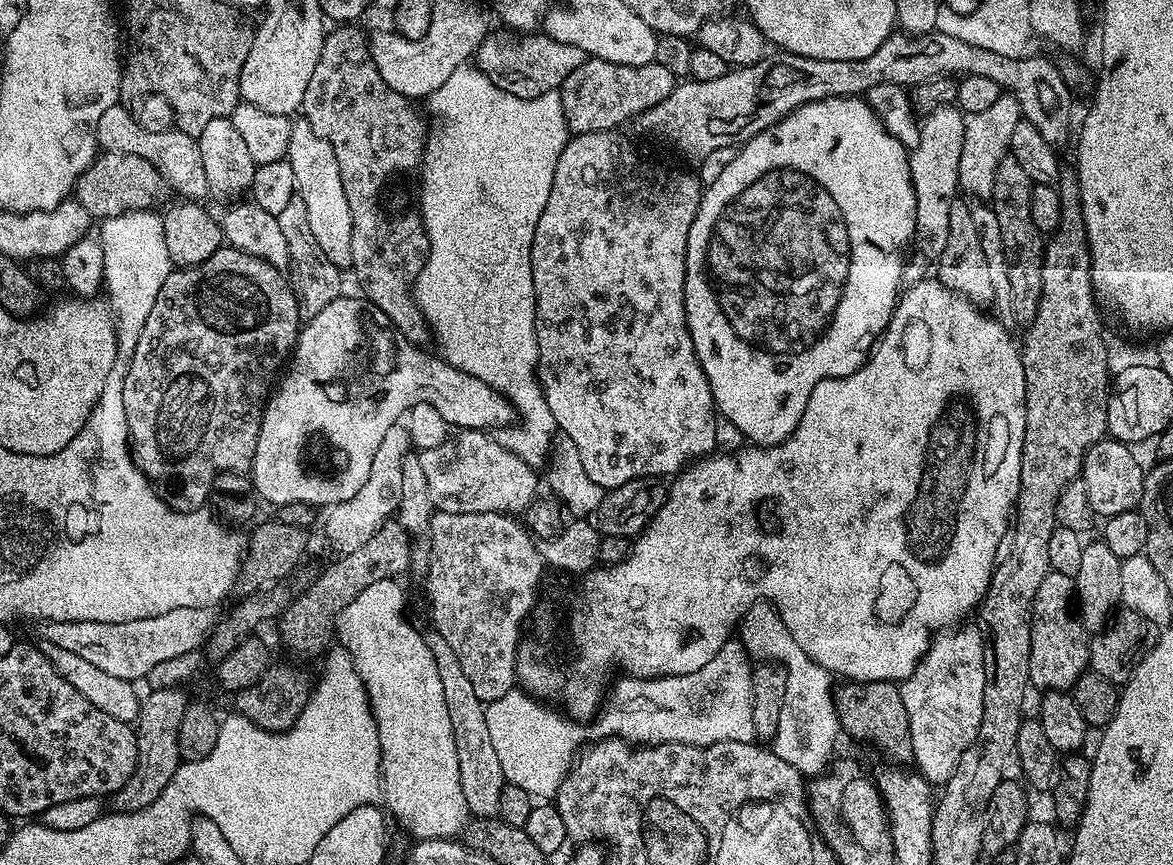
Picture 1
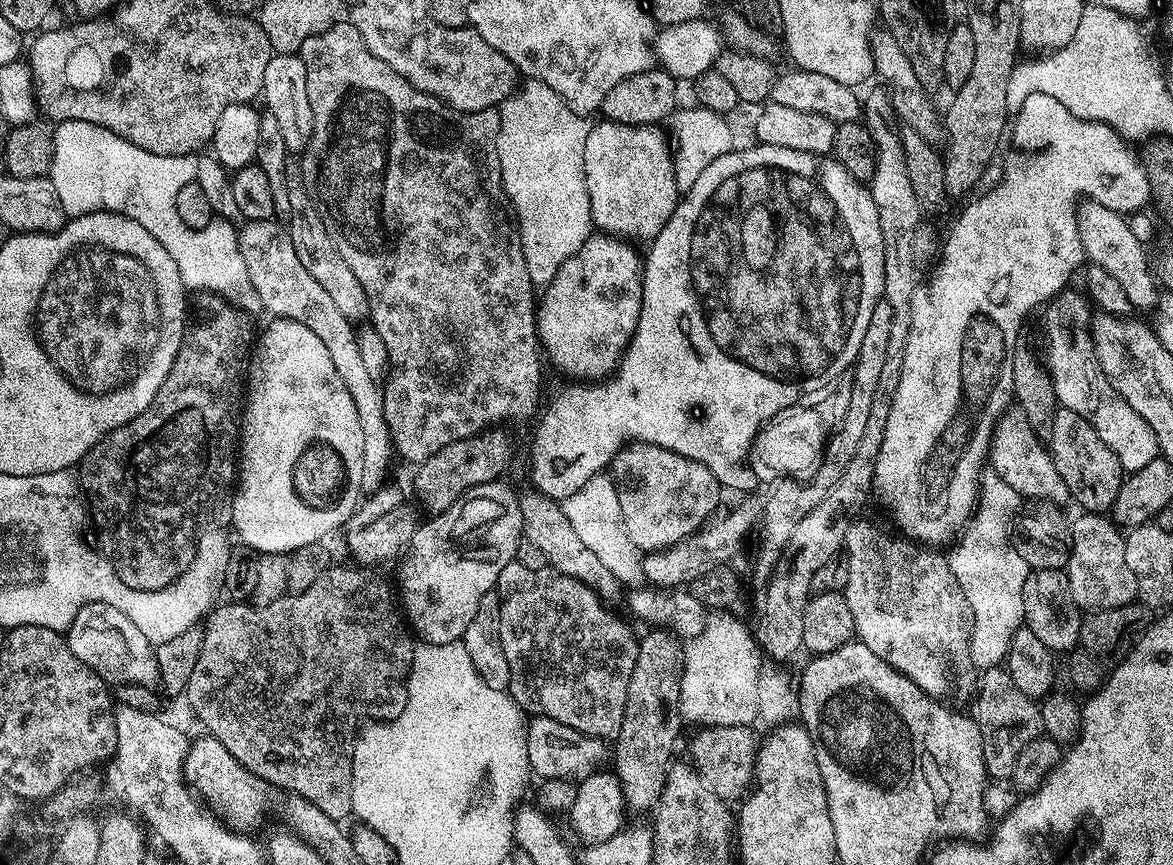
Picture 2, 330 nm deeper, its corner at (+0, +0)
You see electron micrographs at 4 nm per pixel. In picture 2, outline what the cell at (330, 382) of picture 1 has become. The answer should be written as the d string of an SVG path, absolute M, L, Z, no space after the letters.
M273 319L271 321L272 325L265 330L264 333L259 333L258 343L255 345L254 351L250 356L250 367L246 372L246 403L242 408L242 425L245 429L245 461L243 466L238 470L238 483L235 485L235 496L233 498L233 514L231 527L236 527L236 532L240 535L238 538L239 543L246 547L250 547L256 553L263 554L268 552L279 552L285 554L291 554L294 550L298 550L302 546L310 546L311 544L321 543L325 538L331 534L335 528L340 528L352 515L357 515L358 509L361 507L362 503L362 472L363 472L363 436L362 436L362 427L358 418L358 410L355 409L354 399L351 398L350 391L343 385L342 378L338 376L338 371L334 368L334 361L330 358L330 352L326 350L326 346L322 344L318 335L314 334L313 330L310 330L307 326L302 326L299 322L288 321L284 319Z

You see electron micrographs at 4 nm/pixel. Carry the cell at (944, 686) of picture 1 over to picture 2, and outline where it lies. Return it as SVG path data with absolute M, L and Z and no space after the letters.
M853 519L848 526L848 533L845 536L846 555L848 554L848 576L843 581L842 591L846 598L846 606L850 606L850 614L854 614L854 626L856 627L855 639L861 644L870 646L878 658L882 658L894 670L898 670L906 678L910 678L923 692L937 698L955 698L957 701L964 702L973 695L974 689L978 684L978 669L972 662L972 611L954 578L954 574L948 565L947 555L933 550L931 547L918 544L914 540L909 540L903 534L895 531L887 532L884 528L879 528L876 524L871 524L868 520Z

